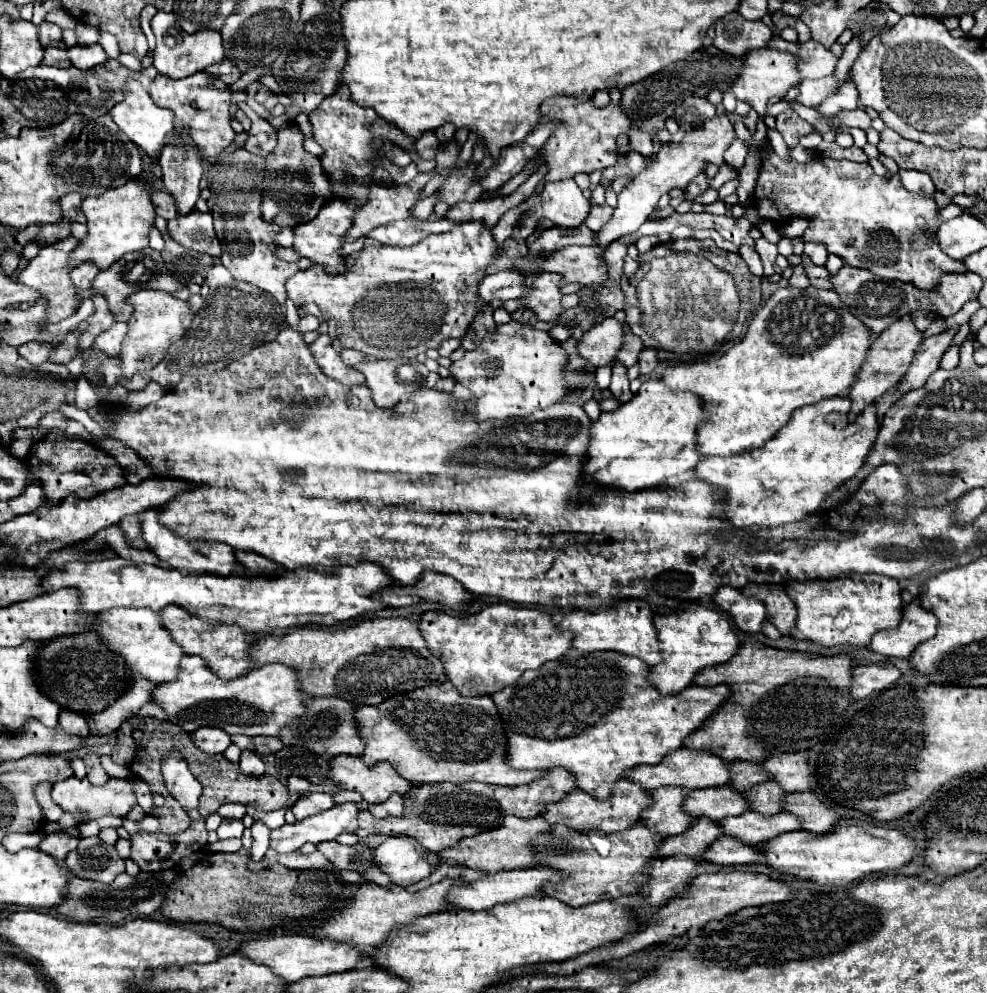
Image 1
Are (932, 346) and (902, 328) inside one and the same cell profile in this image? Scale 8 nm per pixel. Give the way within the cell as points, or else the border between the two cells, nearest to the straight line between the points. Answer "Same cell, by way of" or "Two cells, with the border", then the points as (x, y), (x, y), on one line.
Two cells, with the border (898, 386), (905, 373), (909, 370), (917, 354), (917, 349), (921, 346), (924, 338)

